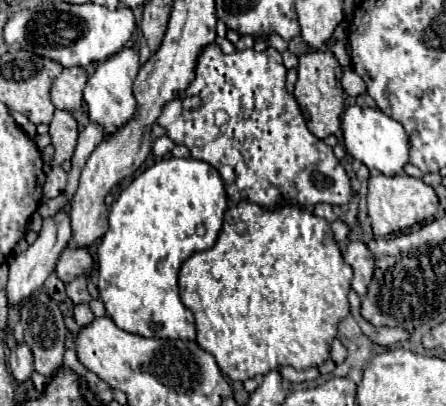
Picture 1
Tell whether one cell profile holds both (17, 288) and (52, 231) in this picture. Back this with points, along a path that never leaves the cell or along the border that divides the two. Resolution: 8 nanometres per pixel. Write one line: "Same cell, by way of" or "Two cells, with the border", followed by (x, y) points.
Same cell, by way of (16, 287)

